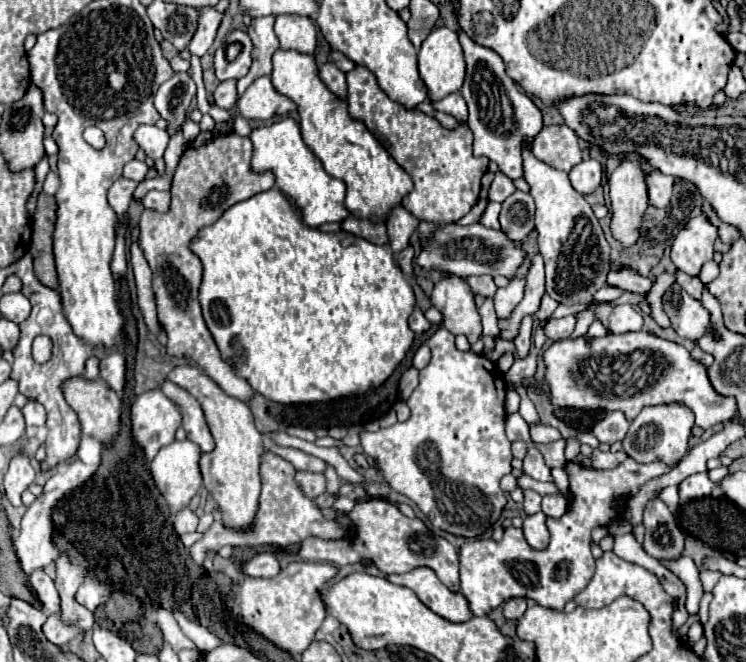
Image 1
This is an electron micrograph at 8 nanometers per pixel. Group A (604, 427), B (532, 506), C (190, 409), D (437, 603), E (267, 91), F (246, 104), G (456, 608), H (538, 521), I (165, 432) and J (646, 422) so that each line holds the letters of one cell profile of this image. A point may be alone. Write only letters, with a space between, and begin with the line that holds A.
A
B
C
D G
E F
H
I
J

